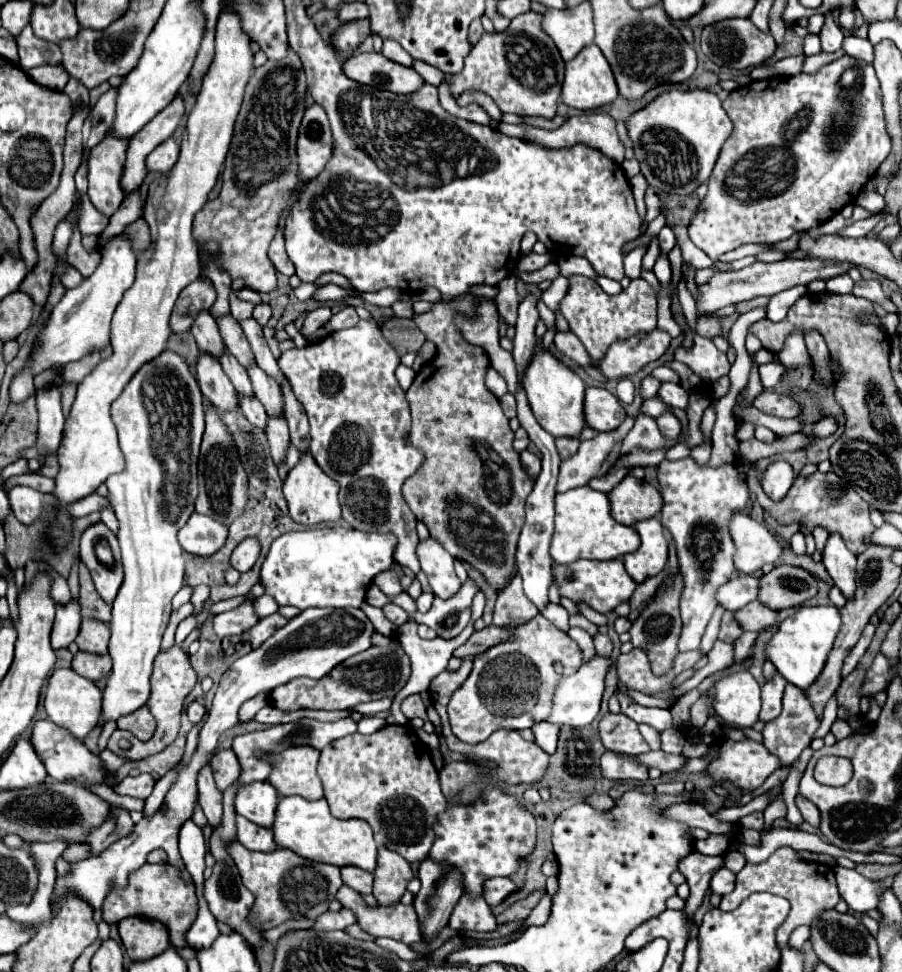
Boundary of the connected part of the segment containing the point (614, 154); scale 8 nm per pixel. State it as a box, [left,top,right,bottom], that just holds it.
[498,113,624,163]

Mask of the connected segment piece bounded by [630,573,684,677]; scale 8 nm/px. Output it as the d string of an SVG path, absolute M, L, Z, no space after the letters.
M680 573L666 575L666 579L658 585L652 601L642 609L642 613L636 617L636 621L630 627L630 635L632 635L634 647L642 647L648 653L650 663L652 663L652 671L658 677L672 669L674 659L678 655L678 639L680 639L680 631L682 631L678 601L680 601L682 589L684 589L684 581L682 581Z

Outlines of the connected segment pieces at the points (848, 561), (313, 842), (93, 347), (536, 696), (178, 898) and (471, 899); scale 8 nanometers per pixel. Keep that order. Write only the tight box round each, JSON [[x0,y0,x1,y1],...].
[[822,533,856,599],[274,797,376,873],[36,237,136,375],[450,615,584,743],[102,863,198,947],[450,893,496,931]]

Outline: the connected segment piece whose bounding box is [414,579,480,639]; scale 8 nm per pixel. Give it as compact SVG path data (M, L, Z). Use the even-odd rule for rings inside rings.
M468 579L466 583L462 583L462 587L458 589L456 595L448 597L448 599L440 599L434 597L434 603L430 607L428 613L416 613L414 619L418 623L424 623L428 627L432 627L438 637L450 639L456 637L470 621L472 617L472 599L478 593L478 585L474 579Z

